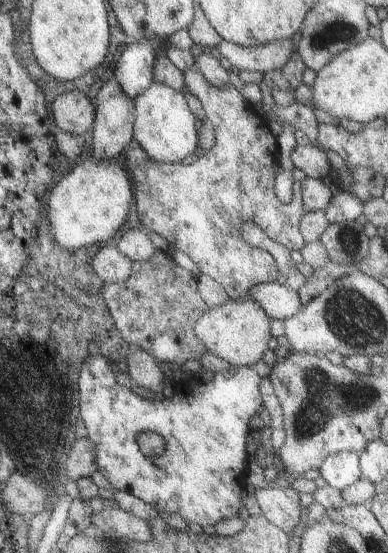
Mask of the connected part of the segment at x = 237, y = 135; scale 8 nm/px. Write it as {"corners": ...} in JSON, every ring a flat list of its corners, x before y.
{"corners":[[193,67,182,72,182,78,184,83,182,92,188,92,200,101,205,119,213,126,214,144,208,150,199,153,198,160,194,160,188,166,182,166,180,162,176,164,152,162,144,157,143,150,134,139,131,139,124,152,126,162,128,162,129,179,133,183,134,208,136,208,141,228,148,228,160,234,170,244,174,244,178,250,182,250,196,264,199,274,218,282,230,299,244,297,251,286,256,283,276,281,279,272,272,255,265,249,250,246,242,238,238,238,236,234,238,224,228,226,228,218,246,218,246,222,252,222,258,226,271,241,284,246,289,251,299,251,305,243,298,228,298,221,305,213,301,201,301,182,298,180,293,182,292,200,288,204,278,202,274,194,274,186,272,186,277,166,278,147,276,138,268,130,269,120,259,115,253,104,244,100,230,84,226,84,224,88,216,88,208,84,202,78,202,74,196,72]]}

